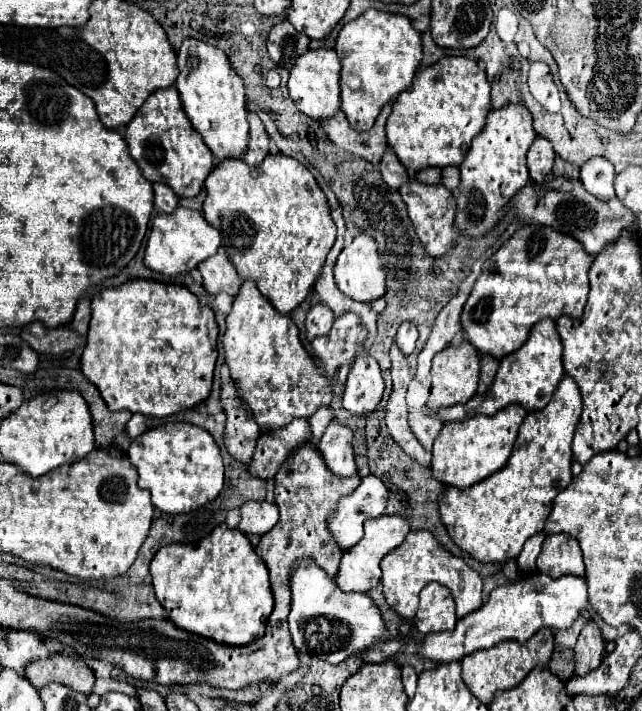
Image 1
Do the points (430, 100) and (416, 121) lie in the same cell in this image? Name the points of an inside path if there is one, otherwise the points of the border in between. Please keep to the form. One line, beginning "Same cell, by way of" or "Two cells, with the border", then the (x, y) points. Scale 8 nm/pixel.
Same cell, by way of (435, 109)

